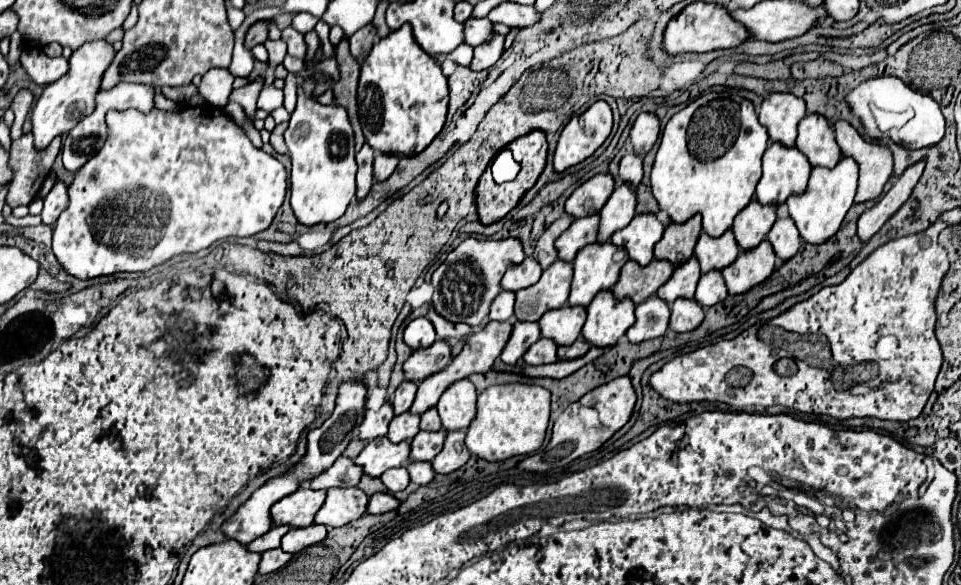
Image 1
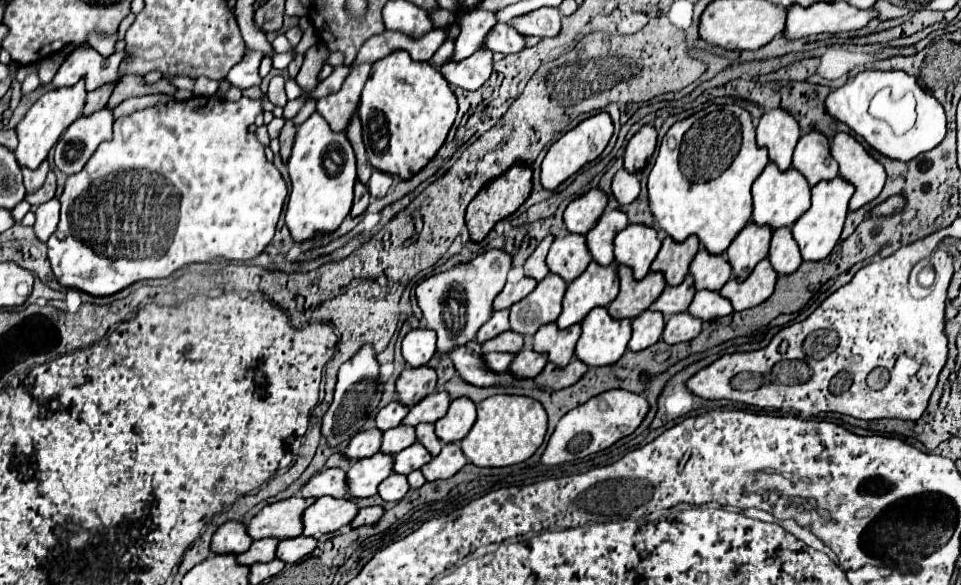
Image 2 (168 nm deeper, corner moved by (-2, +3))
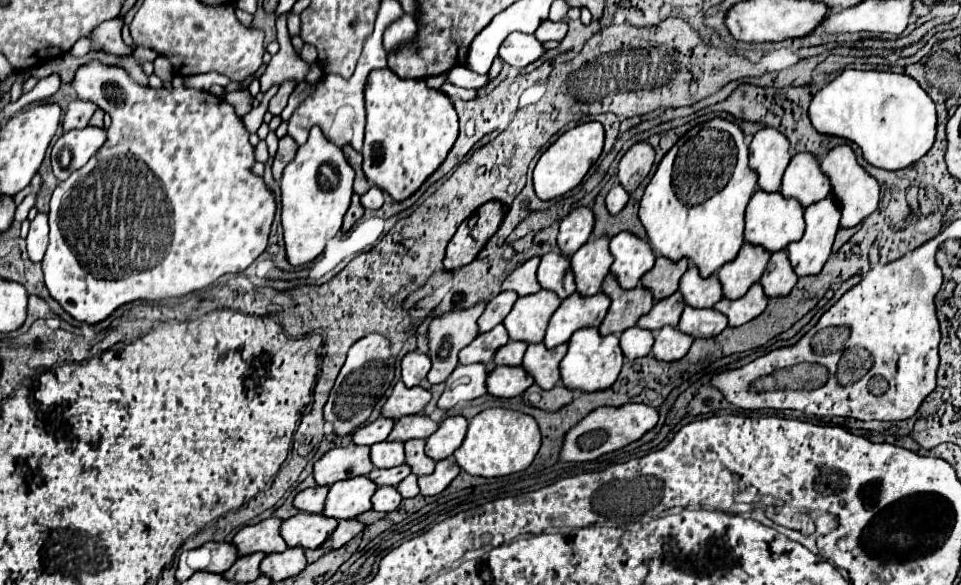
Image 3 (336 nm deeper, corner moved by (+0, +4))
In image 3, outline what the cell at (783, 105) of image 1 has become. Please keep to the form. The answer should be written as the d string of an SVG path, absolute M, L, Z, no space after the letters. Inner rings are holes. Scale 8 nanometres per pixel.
M763 128L749 146L749 168L757 174L757 188L779 192L781 178L791 160L789 140L775 128Z

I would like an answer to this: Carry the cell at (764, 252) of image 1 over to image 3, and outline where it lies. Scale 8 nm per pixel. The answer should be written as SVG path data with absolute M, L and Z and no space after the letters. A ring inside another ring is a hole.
M753 284L753 288L749 288L749 292L739 300L725 300L725 298L719 300L715 304L715 310L727 316L729 326L737 328L751 322L759 314L763 314L765 306L767 306L767 300L761 290L761 284Z

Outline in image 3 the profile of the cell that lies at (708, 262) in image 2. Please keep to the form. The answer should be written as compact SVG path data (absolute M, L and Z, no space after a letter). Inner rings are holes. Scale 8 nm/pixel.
M689 266L683 274L679 292L683 294L683 302L691 308L713 308L717 300L721 300L721 284L717 276L701 278L695 266Z

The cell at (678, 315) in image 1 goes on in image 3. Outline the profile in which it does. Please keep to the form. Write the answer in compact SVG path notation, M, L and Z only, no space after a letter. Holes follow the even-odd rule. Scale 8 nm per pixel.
M665 326L655 332L655 344L653 344L653 358L661 362L675 362L681 360L693 344L693 338L679 332L677 328Z

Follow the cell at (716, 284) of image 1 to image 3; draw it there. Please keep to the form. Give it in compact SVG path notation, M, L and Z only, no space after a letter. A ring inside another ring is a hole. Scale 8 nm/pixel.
M687 306L681 314L681 322L677 328L693 338L713 338L727 328L727 318L713 308L697 310Z

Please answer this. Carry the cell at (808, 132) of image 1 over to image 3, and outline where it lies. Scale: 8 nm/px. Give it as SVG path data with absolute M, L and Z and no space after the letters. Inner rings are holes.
M803 152L795 154L785 170L781 194L785 198L795 198L803 208L815 204L831 194L827 176L823 176L815 156Z

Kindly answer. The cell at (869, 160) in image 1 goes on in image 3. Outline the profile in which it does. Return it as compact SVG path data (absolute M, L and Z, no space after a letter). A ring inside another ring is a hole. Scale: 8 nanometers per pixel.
M847 144L833 148L833 150L823 158L823 162L821 162L821 172L829 178L833 198L837 200L839 210L841 210L839 228L853 228L853 226L861 224L867 216L871 216L871 214L877 210L879 184L877 184L877 180L875 180L873 176L869 176L869 174L857 164L855 152L853 152Z

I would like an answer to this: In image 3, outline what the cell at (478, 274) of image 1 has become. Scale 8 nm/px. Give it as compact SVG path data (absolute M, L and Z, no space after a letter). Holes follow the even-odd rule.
M485 302L469 310L453 310L441 318L433 318L429 326L429 358L431 372L429 384L441 384L457 368L457 354L477 338L477 318L481 316Z

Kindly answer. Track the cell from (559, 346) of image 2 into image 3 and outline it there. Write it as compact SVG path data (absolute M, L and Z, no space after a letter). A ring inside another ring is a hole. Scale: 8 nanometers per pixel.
M529 344L525 358L523 358L523 368L533 376L535 384L541 390L551 390L559 382L559 364L563 356L567 354L567 344L561 344L553 350L547 350L545 344Z

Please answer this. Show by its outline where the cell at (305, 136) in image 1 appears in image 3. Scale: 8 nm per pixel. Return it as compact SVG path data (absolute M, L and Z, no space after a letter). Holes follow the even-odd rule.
M315 126L309 132L305 146L297 150L295 160L285 168L281 178L281 222L287 262L301 266L313 262L327 242L341 230L343 216L353 196L355 172L347 164L343 150L331 144Z

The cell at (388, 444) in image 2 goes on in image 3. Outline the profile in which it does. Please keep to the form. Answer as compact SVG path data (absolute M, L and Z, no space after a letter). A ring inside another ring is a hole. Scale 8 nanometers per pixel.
M381 442L371 446L371 462L375 468L395 468L405 462L403 442Z

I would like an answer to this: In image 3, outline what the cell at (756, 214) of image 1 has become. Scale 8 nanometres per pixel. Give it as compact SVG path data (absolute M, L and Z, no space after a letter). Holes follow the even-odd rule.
M745 242L737 258L725 264L721 272L717 272L717 278L723 288L723 298L737 300L745 296L747 290L763 276L767 262L769 262L769 252Z

